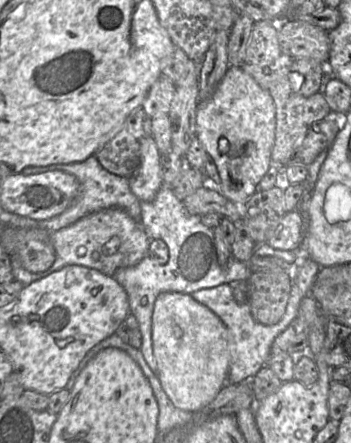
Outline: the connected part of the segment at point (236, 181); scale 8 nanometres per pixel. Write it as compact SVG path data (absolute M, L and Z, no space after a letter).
M229 66L213 94L208 99L199 101L196 112L196 137L199 139L208 156L216 165L220 177L220 193L228 200L237 205L242 205L245 204L247 200L258 190L258 183L272 165L271 152L275 141L275 130L276 106L273 98L269 94L268 90L261 88L260 85L250 75L245 73L239 66Z

